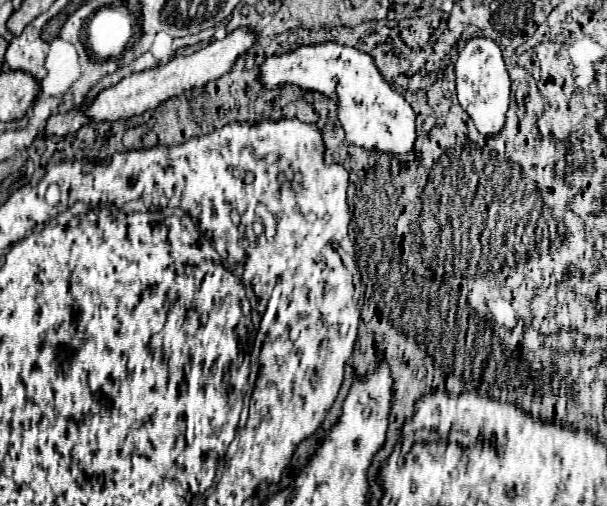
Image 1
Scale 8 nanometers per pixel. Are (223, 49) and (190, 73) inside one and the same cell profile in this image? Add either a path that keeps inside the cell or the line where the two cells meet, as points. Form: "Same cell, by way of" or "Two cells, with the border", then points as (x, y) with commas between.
Same cell, by way of (208, 64)

